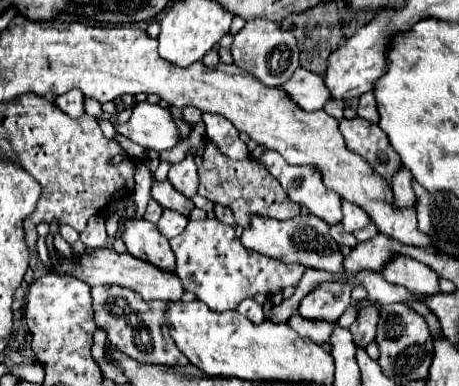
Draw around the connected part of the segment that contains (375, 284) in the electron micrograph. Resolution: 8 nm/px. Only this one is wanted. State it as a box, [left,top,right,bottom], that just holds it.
[347,272,415,304]

